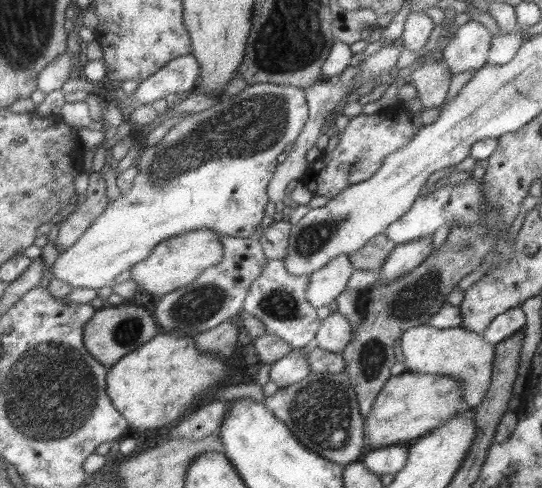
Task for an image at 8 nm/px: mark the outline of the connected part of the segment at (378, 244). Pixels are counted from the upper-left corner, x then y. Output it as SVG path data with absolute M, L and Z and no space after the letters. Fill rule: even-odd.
M377 234L370 238L364 247L348 255L353 269L367 271L379 269L387 255L396 247L393 242L387 240L384 234Z

